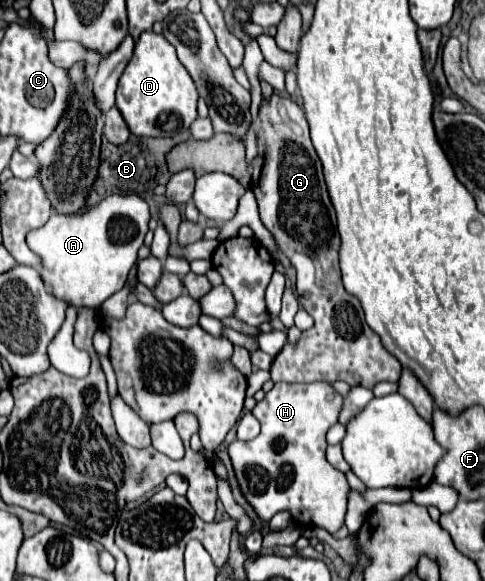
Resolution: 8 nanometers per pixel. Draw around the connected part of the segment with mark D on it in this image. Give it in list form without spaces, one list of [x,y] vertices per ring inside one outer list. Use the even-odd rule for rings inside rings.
[[[145,31],[135,43],[133,57],[119,77],[117,109],[137,137],[175,137],[197,119],[195,83],[163,35]]]

